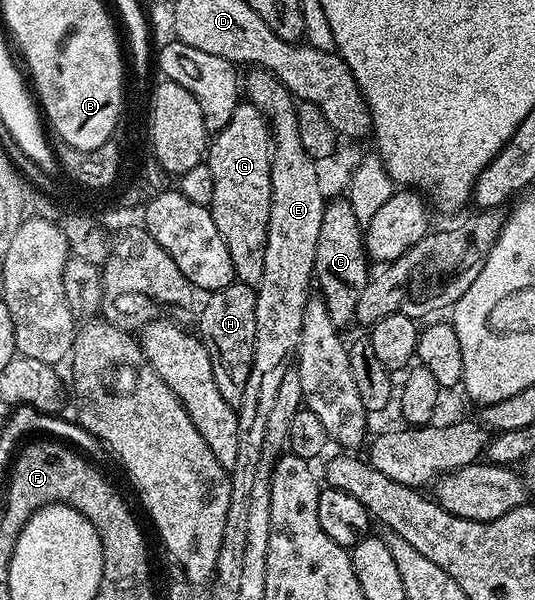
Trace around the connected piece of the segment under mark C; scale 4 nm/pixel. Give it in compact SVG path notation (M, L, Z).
M332 198L324 206L321 231L317 233L313 279L317 289L319 285L318 294L329 313L329 321L335 327L346 329L355 323L357 297L361 297L361 289L365 289L369 278L367 263L369 264L369 256L365 246L365 235L349 199Z

